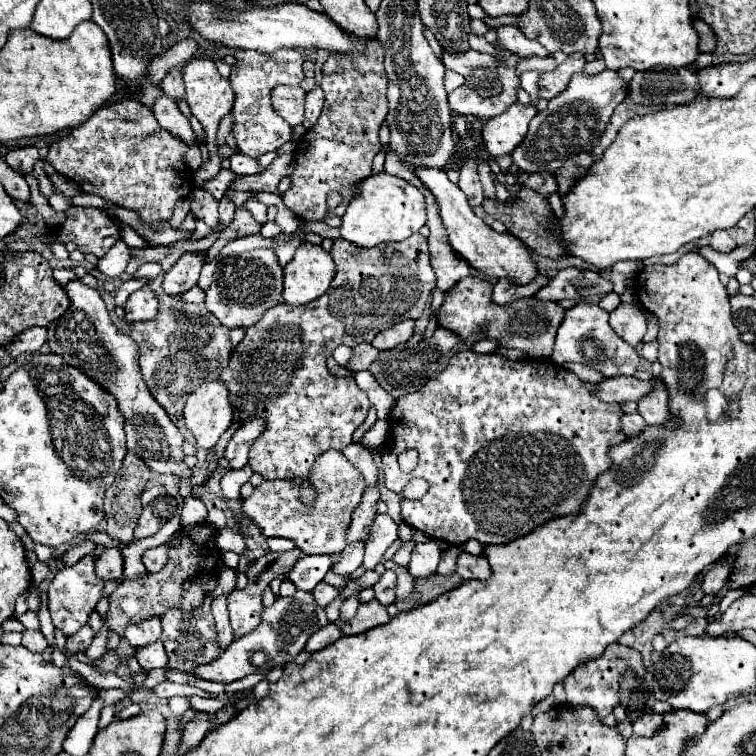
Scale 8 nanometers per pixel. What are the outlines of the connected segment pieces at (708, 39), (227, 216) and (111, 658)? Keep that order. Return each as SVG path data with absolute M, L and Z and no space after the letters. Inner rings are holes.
M694 20L692 26L694 26L694 30L698 32L698 38L700 38L700 42L698 42L698 50L700 50L700 52L712 52L714 46L716 46L712 30L710 30L702 20Z
M222 198L220 200L220 226L230 226L232 220L234 220L234 204L230 204L228 198Z
M106 648L106 652L102 654L102 658L98 658L98 662L96 662L96 670L98 672L116 672L116 668L120 666L120 662L122 660L120 660L118 652Z

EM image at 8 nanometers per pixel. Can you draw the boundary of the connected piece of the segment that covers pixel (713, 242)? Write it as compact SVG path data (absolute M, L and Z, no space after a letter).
M716 230L714 234L710 234L710 248L718 252L732 252L736 248L736 242L726 230Z

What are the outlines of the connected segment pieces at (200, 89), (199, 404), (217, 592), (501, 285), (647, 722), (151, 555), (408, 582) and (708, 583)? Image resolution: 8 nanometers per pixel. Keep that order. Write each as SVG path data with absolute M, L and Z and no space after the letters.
M194 58L190 60L184 68L182 68L182 74L184 74L184 86L186 86L186 102L190 106L190 112L200 120L204 132L208 134L208 140L206 140L206 148L210 152L208 160L194 172L194 180L196 180L196 186L202 188L204 182L212 180L220 170L222 170L222 156L218 154L218 140L216 140L216 130L218 130L218 122L232 110L232 104L234 104L234 90L230 88L230 82L228 78L222 78L216 70L216 64L214 60L210 58Z
M220 380L198 386L186 400L184 422L194 434L198 448L212 450L234 418L228 388Z
M222 568L218 574L218 586L210 594L212 599L218 596L228 596L236 588L236 572L230 568Z
M538 274L538 278L534 282L530 282L530 286L510 286L510 282L496 282L496 286L492 290L492 302L498 306L504 306L508 302L514 302L514 300L520 300L526 296L534 296L548 282L550 282L550 278L546 274Z
M648 712L634 722L634 734L638 734L638 736L650 736L650 734L658 732L660 728L662 728L662 716L654 714L654 712Z
M162 544L158 548L146 550L142 556L142 562L148 572L158 572L166 564L166 558L168 558L168 544Z
M388 560L384 564L386 568L394 570L398 576L398 584L396 584L396 600L406 600L412 592L414 592L414 578L410 576L410 572L398 564L394 564L394 560Z
M728 554L724 564L716 564L706 576L704 576L704 582L702 582L702 592L704 594L718 594L724 584L728 582L728 576L730 572L734 570L734 556Z

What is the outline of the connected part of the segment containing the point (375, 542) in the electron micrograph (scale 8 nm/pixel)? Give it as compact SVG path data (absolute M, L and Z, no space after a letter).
M376 514L370 526L370 536L366 540L364 568L374 570L396 538L398 538L398 526L394 524L394 520L388 514Z

